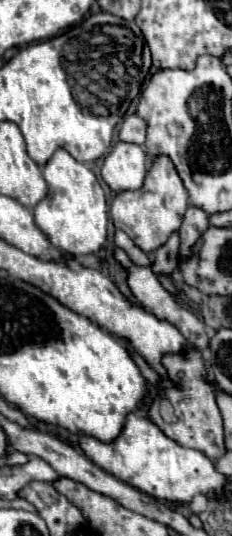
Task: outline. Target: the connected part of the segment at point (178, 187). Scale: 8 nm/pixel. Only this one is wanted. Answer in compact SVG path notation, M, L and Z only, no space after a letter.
M156 155L152 157L144 185L136 191L116 193L110 207L110 215L112 215L114 227L122 229L142 251L148 253L152 249L162 247L168 241L170 233L178 231L178 227L182 225L182 215L186 213L186 207L188 207L188 191L174 163L166 155Z

